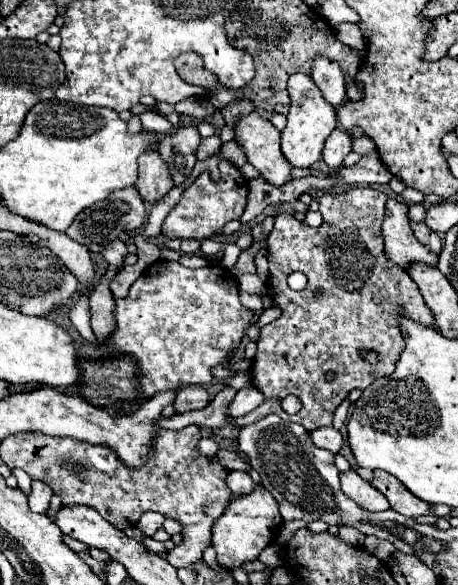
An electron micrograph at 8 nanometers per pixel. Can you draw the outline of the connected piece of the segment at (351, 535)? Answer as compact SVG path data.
M339 526L339 534L337 536L341 536L341 540L345 544L353 544L353 546L361 546L363 540L365 540L365 536L361 536L361 532L351 528L351 526Z

